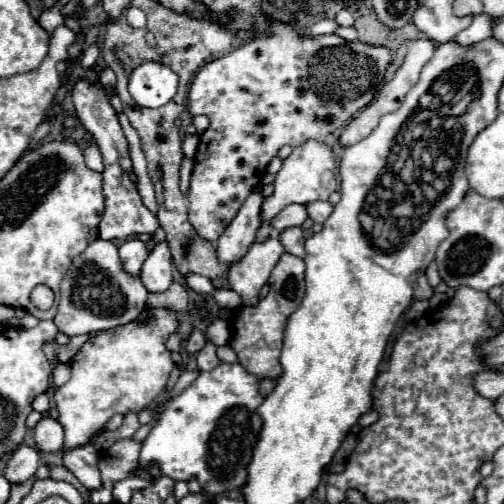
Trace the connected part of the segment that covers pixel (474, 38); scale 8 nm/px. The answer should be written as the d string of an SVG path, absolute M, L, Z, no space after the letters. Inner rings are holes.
M475 16L471 26L467 30L459 32L453 38L453 42L457 42L459 46L465 46L465 48L473 46L473 44L489 38L491 36L491 28L493 28L493 20L489 16Z

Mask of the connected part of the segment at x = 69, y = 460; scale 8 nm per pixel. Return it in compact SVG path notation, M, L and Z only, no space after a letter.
M93 444L75 446L75 450L63 448L61 454L63 454L63 466L69 472L73 472L87 490L97 490L101 486L101 478L97 470L99 454Z

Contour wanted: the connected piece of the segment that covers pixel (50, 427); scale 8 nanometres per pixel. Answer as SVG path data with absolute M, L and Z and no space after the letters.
M43 416L37 426L33 428L35 432L35 442L39 450L45 452L59 452L63 446L63 426L59 426L59 420L51 416Z

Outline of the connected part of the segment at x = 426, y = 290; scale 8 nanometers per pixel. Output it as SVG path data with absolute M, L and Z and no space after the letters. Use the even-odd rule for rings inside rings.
M421 272L421 274L419 274L419 278L417 278L415 298L431 298L431 296L433 296L433 288L429 286L429 282L427 282L427 276L425 276L425 272Z

